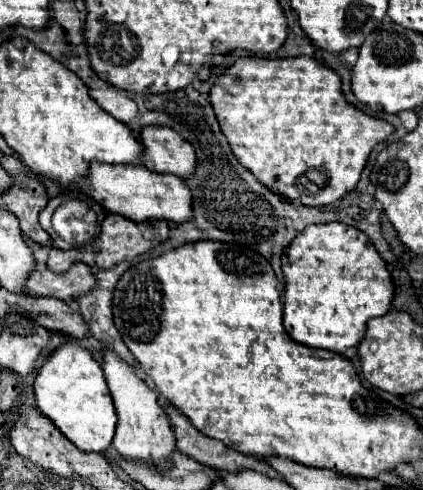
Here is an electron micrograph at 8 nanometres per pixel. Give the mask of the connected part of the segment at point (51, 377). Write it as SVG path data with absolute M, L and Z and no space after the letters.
M67 342L53 352L53 356L41 366L35 378L35 396L37 408L47 418L51 418L51 422L81 452L105 452L111 446L117 426L113 398L109 394L101 364L83 346Z

